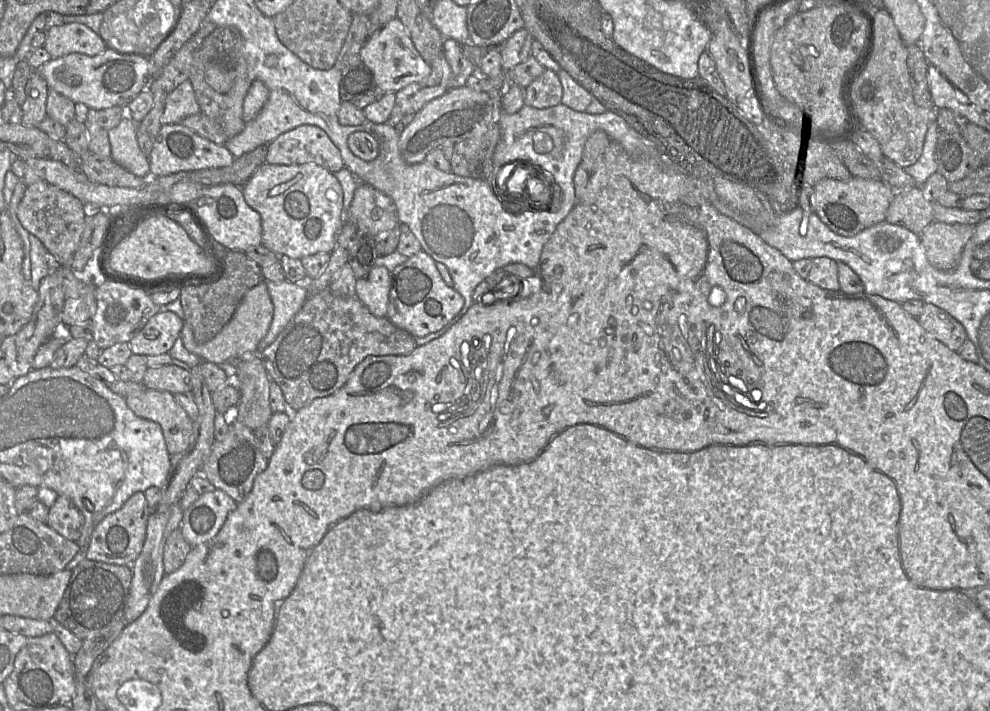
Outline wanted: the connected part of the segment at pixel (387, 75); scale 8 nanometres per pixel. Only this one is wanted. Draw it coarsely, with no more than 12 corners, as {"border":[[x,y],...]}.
{"border":[[397,17],[368,37],[360,60],[381,93],[431,73]]}

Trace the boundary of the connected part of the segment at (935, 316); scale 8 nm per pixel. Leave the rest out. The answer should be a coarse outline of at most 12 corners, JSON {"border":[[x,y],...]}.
{"border":[[925,303],[917,320],[954,352],[967,339],[962,324]]}

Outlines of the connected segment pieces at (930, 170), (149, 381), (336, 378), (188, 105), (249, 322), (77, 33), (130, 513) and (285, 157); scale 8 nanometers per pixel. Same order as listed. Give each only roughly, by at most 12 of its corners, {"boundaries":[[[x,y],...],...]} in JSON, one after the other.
{"boundaries":[[[937,121],[930,123],[919,160],[905,169],[922,186],[938,166]],[[176,365],[148,368],[146,389],[191,393],[191,373]],[[310,294],[260,351],[288,410],[415,337],[357,297]],[[185,80],[166,97],[160,122],[180,124],[200,113]],[[263,281],[249,289],[230,321],[197,343],[184,321],[184,347],[222,364],[257,354],[274,313]],[[80,23],[47,31],[51,58],[95,56],[107,49],[98,33]],[[143,492],[95,527],[86,559],[131,567],[151,511]],[[318,126],[268,145],[265,162],[316,164],[335,174],[340,151]]]}

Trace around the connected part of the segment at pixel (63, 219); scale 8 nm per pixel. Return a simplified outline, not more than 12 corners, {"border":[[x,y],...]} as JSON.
{"border":[[41,180],[17,207],[21,225],[72,268],[88,207]]}

